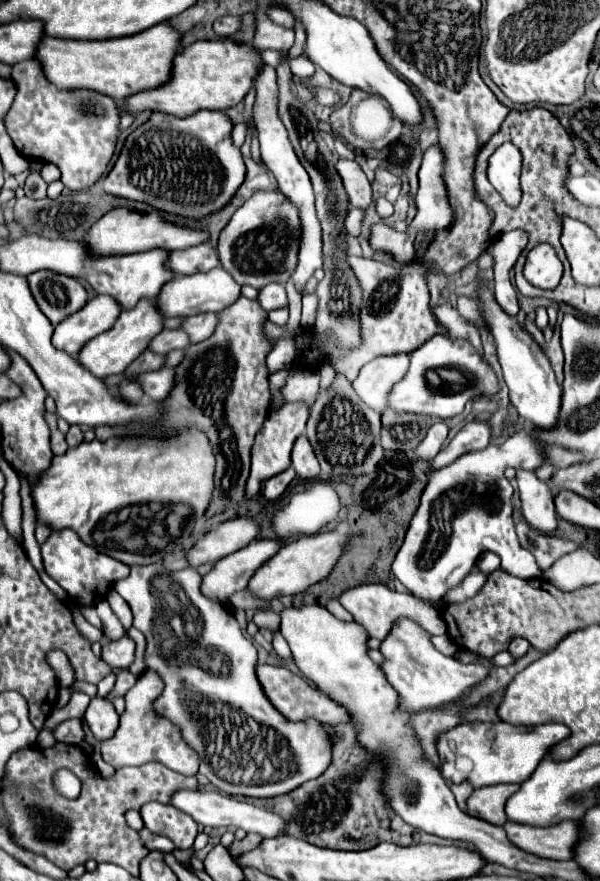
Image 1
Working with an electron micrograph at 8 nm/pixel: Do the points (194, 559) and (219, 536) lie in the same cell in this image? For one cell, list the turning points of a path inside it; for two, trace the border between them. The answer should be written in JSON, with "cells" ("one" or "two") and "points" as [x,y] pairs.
{"cells":"one","points":[[208,551]]}

